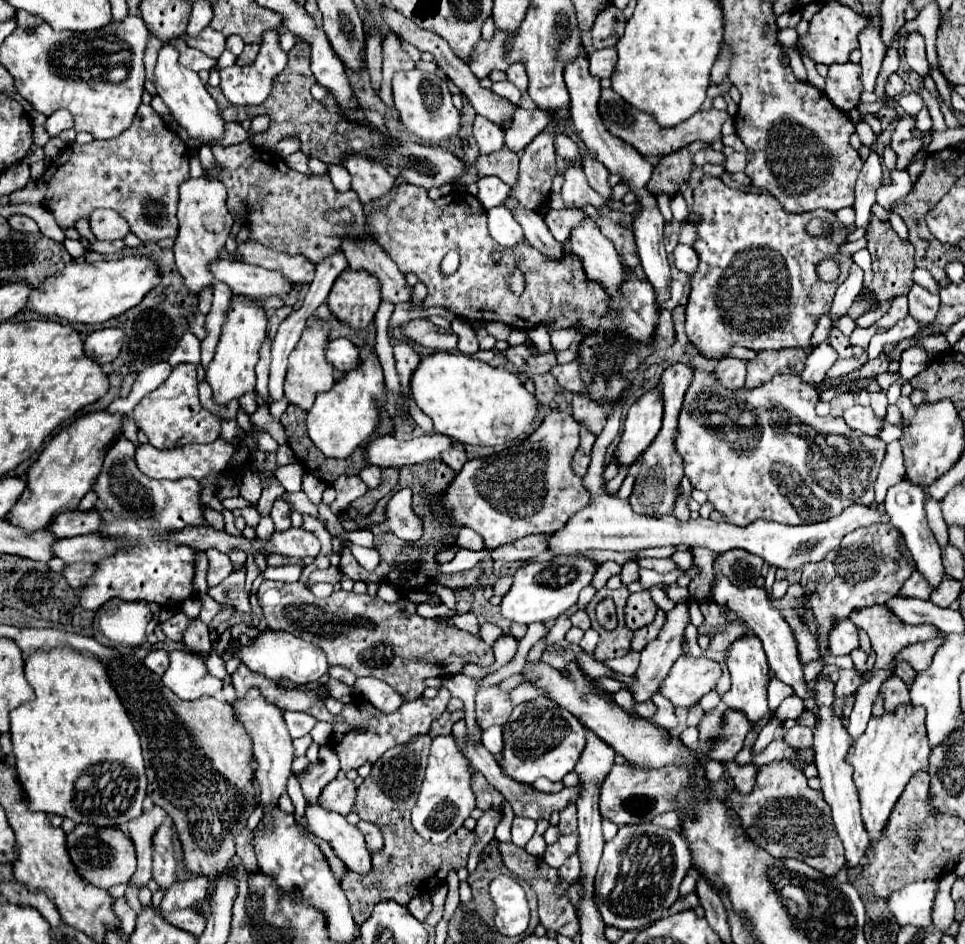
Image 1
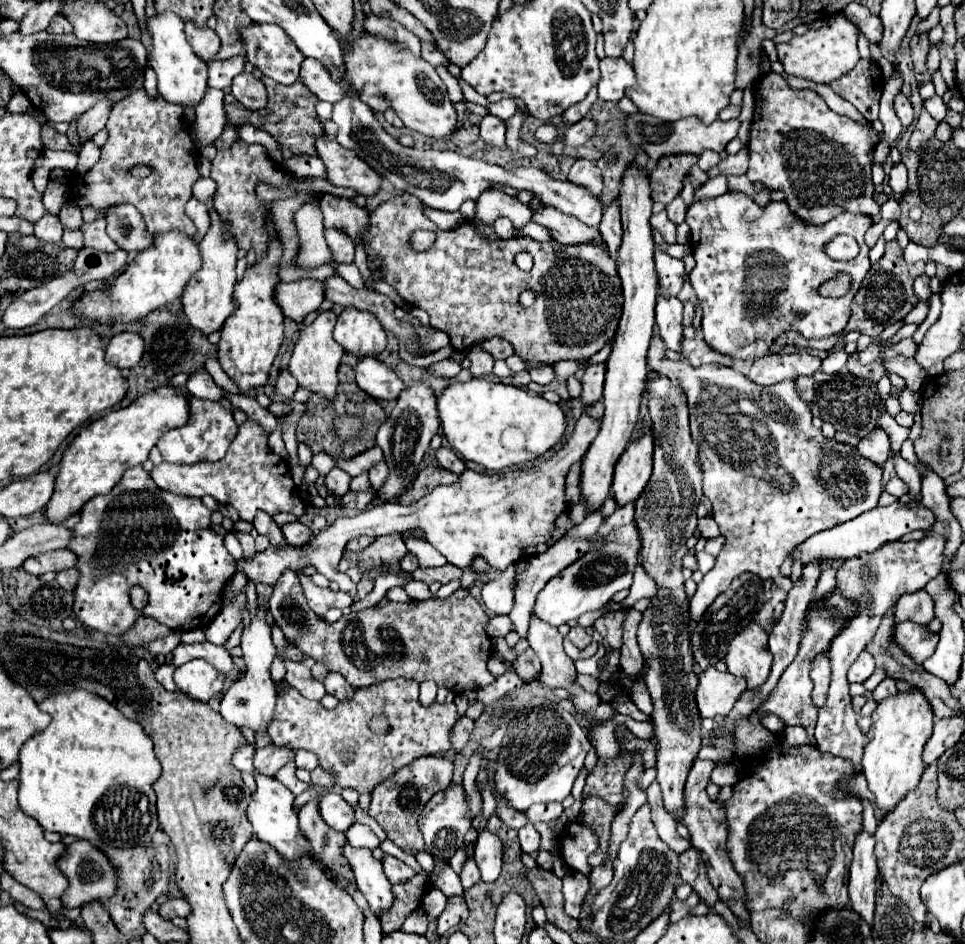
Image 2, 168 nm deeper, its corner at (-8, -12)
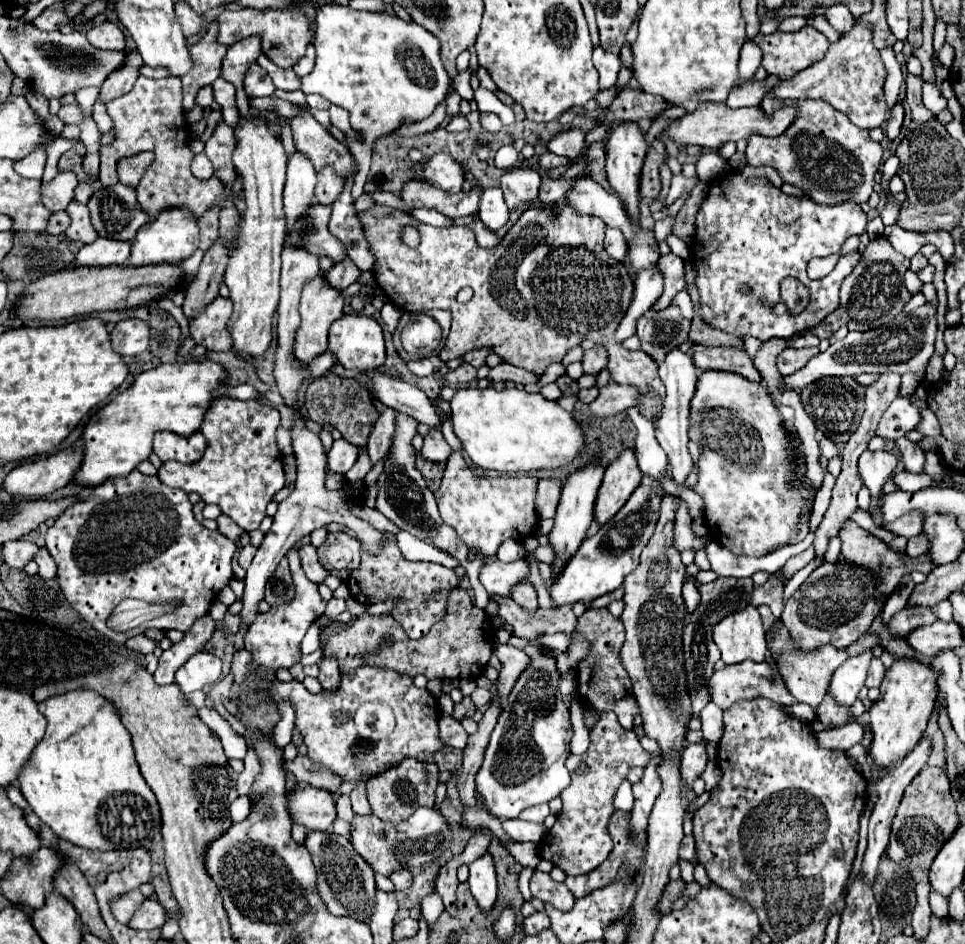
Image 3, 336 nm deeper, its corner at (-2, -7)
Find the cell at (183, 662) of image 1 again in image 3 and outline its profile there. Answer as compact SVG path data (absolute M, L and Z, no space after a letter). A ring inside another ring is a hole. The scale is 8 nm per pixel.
M197 653L193 655L175 675L177 685L183 693L205 689L217 683L221 677L221 659L213 653Z

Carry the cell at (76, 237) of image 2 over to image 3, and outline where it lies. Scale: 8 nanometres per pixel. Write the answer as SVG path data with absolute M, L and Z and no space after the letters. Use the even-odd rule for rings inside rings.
M57 211L51 215L49 223L47 223L47 233L51 235L63 235L69 227L69 217L65 215L65 211Z

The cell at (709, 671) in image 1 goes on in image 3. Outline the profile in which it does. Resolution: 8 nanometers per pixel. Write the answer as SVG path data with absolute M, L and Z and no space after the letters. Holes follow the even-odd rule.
M741 661L737 665L727 665L725 669L713 673L713 677L709 681L709 687L711 687L711 701L717 703L721 709L731 707L739 699L757 699L757 697L767 697L767 699L771 699L771 701L775 701L779 705L797 703L797 699L787 691L785 683L783 681L775 681L771 665L767 661L761 661L761 663Z

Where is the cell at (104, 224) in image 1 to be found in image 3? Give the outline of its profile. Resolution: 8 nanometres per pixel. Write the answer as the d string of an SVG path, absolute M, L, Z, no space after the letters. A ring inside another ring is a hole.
M69 203L67 207L67 215L71 217L71 225L69 229L65 231L65 235L73 241L83 241L83 243L91 243L95 241L99 235L95 231L95 227L91 225L91 219L89 219L89 211L87 211L87 205L83 203Z

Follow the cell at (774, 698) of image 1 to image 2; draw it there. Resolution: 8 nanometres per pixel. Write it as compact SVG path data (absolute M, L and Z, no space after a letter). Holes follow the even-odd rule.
M878 667L874 673L863 683L866 690L871 693L877 685L886 678L887 672L885 668Z

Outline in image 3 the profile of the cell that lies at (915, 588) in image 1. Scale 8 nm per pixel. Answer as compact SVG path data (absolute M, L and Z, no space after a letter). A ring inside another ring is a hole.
M905 607L889 621L889 627L891 631L895 631L895 635L903 635L905 639L915 627L931 625L935 621L937 621L935 613L927 607Z

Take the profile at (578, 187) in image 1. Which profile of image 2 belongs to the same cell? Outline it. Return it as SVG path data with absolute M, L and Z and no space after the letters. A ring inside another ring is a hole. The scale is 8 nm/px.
M577 160L571 166L571 172L569 172L567 180L573 182L573 184L581 184L589 192L593 192L593 196L601 196L601 190L603 190L601 170L591 160Z

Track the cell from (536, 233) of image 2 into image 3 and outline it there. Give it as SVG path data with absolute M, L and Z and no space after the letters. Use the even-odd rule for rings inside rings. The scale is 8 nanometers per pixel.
M469 215L469 217L463 219L463 225L471 227L471 229L475 231L475 237L477 237L477 241L479 241L481 247L493 247L493 245L499 243L499 237L495 237L493 231L491 231L485 223L481 223L481 219L473 219L473 217Z

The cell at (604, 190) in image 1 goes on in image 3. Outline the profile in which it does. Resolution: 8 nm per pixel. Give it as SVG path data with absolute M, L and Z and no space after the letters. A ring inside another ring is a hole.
M607 227L607 235L605 235L605 251L607 251L613 259L617 259L617 261L625 261L625 259L627 259L627 249L629 249L629 247L627 247L625 237L623 237L619 231Z

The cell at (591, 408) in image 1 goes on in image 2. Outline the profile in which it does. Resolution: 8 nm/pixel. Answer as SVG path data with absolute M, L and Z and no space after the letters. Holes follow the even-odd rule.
M605 364L587 366L583 380L581 380L581 384L583 384L583 390L581 390L583 406L595 406L597 402L601 402L603 382L605 382Z

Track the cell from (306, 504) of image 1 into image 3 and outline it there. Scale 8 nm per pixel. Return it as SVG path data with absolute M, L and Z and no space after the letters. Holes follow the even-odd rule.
M221 397L211 405L200 428L208 442L203 459L193 465L183 465L179 461L167 461L159 469L159 481L165 483L167 487L179 487L185 493L199 493L205 503L219 505L221 513L231 517L243 531L247 531L247 533L255 531L255 529L259 529L259 525L263 521L265 507L269 505L273 495L285 487L283 457L281 457L281 451L277 449L277 441L275 441L277 427L279 427L279 411L273 409L271 405Z

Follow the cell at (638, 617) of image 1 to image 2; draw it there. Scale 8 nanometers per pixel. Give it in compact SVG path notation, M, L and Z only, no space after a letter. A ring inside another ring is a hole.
M629 610L627 620L623 624L623 648L621 648L621 668L629 676L639 674L643 668L643 656L641 656L641 650L639 650L639 644L635 638L639 622L641 622L641 612Z

